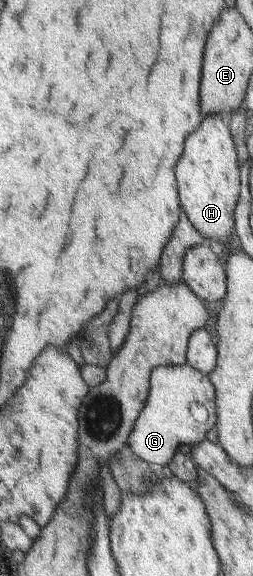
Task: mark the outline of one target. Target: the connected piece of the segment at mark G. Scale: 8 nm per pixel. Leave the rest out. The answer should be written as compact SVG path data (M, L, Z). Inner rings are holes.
M188 364L157 367L150 375L150 386L144 410L127 438L128 450L140 464L147 463L165 469L178 446L194 447L205 440L206 433L215 426L215 389L206 374Z

